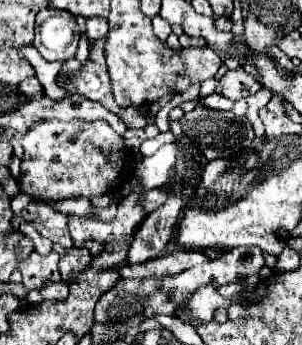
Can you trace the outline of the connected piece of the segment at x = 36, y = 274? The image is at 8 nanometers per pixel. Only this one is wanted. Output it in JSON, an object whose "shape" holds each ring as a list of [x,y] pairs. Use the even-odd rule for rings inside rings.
{"shape":[[[32,252],[26,260],[22,260],[18,264],[18,270],[22,272],[22,284],[28,288],[28,290],[34,290],[34,288],[42,288],[44,282],[52,280],[52,282],[58,282],[60,278],[60,272],[58,272],[58,252],[50,252],[46,256],[40,256],[36,252]]]}

